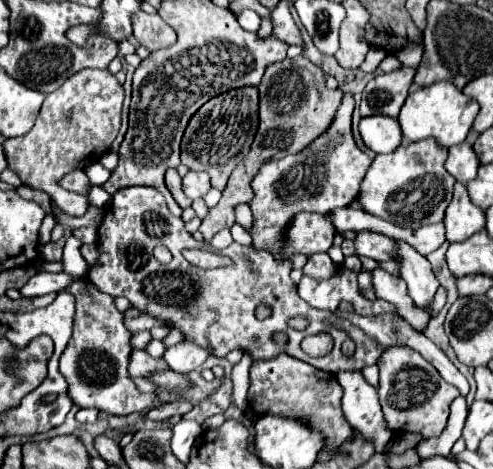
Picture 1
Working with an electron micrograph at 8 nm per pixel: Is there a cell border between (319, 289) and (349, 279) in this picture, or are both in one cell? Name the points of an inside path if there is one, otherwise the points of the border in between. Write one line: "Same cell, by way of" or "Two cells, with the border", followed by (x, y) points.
Same cell, by way of (336, 284)

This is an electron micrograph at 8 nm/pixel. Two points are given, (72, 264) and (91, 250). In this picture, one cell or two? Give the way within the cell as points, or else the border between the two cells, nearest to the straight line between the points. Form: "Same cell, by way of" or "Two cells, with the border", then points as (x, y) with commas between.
Two cells, with the border (84, 244), (80, 248), (80, 252), (90, 268)

